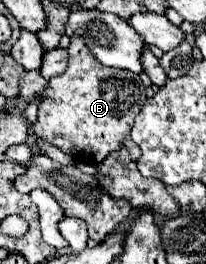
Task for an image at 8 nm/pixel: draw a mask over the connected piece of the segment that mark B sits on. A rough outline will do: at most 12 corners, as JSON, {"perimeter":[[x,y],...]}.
{"perimeter":[[81,38],[49,80],[33,134],[79,162],[121,148],[147,98]]}

